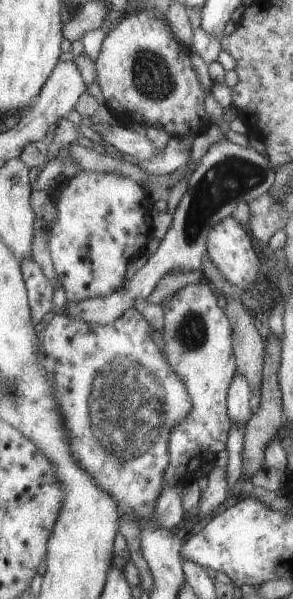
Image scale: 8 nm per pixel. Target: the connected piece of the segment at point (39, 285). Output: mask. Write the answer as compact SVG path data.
M31 261L22 266L22 272L26 279L28 295L32 314L36 323L51 317L51 311L55 308L53 304L53 282L43 274L41 266Z

